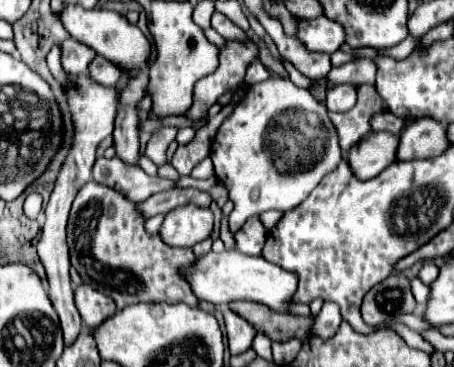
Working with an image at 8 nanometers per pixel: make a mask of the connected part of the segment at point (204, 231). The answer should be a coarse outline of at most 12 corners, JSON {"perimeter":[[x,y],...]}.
{"perimeter":[[178,206],[166,214],[160,234],[168,246],[210,238],[208,208]]}

